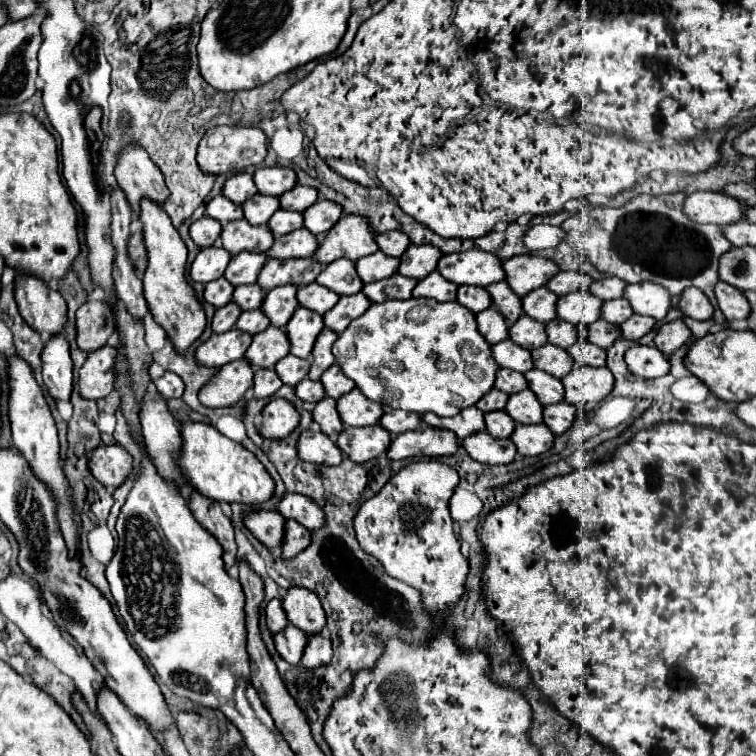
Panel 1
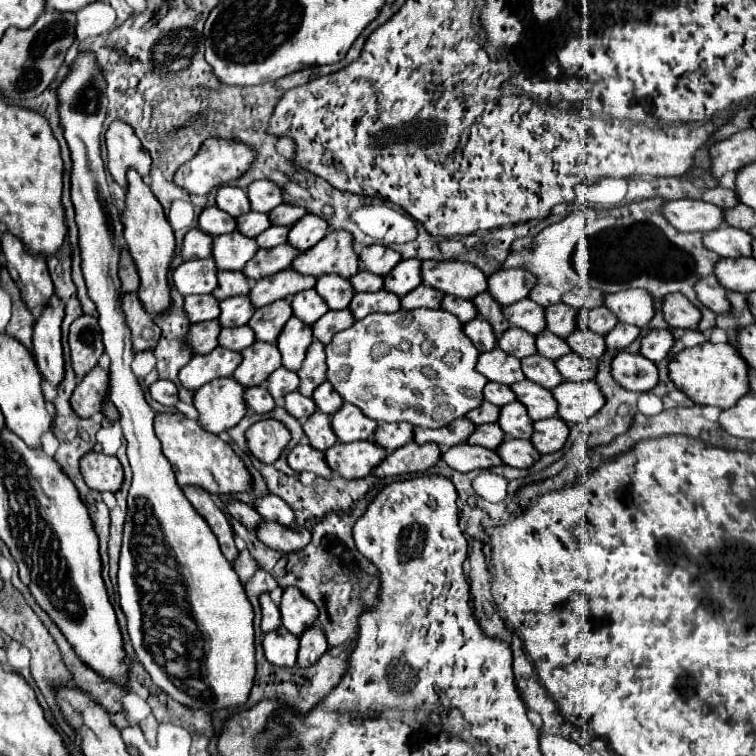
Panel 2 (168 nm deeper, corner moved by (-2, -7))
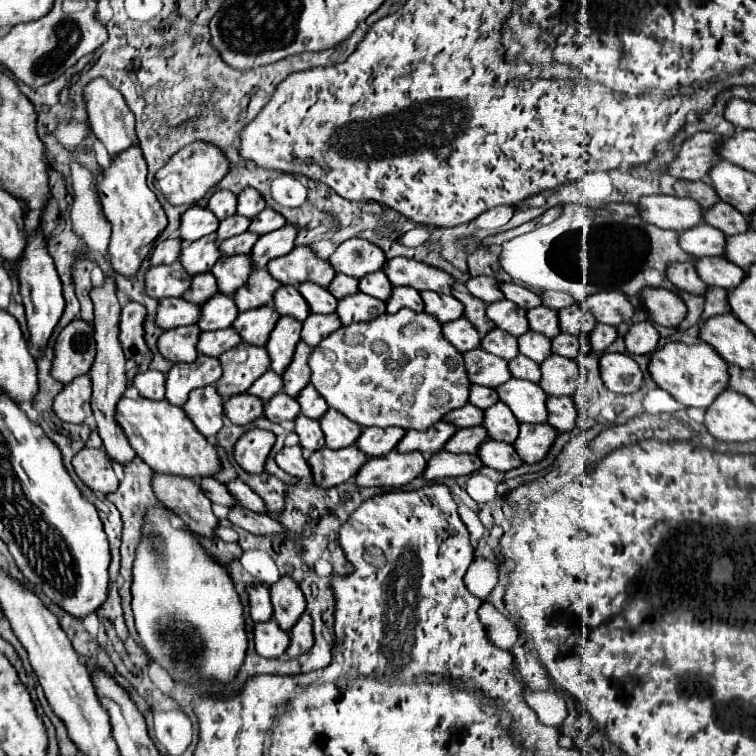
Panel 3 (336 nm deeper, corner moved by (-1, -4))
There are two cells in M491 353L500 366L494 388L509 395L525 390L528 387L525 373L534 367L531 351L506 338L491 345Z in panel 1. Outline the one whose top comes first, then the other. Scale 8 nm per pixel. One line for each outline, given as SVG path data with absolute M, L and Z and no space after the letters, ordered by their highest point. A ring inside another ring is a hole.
M511 338L491 345L491 353L501 368L510 368L525 375L534 367L531 351L519 346Z
M501 367L497 370L494 388L511 395L522 392L527 387L528 382L525 379L525 375L521 374L521 372Z

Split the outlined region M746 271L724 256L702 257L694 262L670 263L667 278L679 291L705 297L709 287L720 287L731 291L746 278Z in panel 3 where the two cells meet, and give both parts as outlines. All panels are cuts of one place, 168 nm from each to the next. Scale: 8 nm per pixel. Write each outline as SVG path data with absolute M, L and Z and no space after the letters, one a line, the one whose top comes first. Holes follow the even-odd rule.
M724 256L702 257L694 260L698 276L708 287L720 287L731 291L746 278L746 271Z
M694 262L670 263L667 267L667 278L677 286L679 291L686 291L695 296L705 297L709 290L707 284L700 279Z

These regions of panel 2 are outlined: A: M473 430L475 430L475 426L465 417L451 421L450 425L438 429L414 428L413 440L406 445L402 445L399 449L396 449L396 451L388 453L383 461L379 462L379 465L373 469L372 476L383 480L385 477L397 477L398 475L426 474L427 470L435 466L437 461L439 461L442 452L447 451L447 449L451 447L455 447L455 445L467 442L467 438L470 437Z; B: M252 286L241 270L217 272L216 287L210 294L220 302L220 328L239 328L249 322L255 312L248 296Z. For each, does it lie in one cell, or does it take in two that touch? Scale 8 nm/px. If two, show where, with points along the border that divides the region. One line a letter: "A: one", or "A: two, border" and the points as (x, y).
A: two, border (412, 441), (414, 440), (419, 444), (435, 443), (441, 452)
B: two, border (247, 296), (230, 296), (220, 302)

